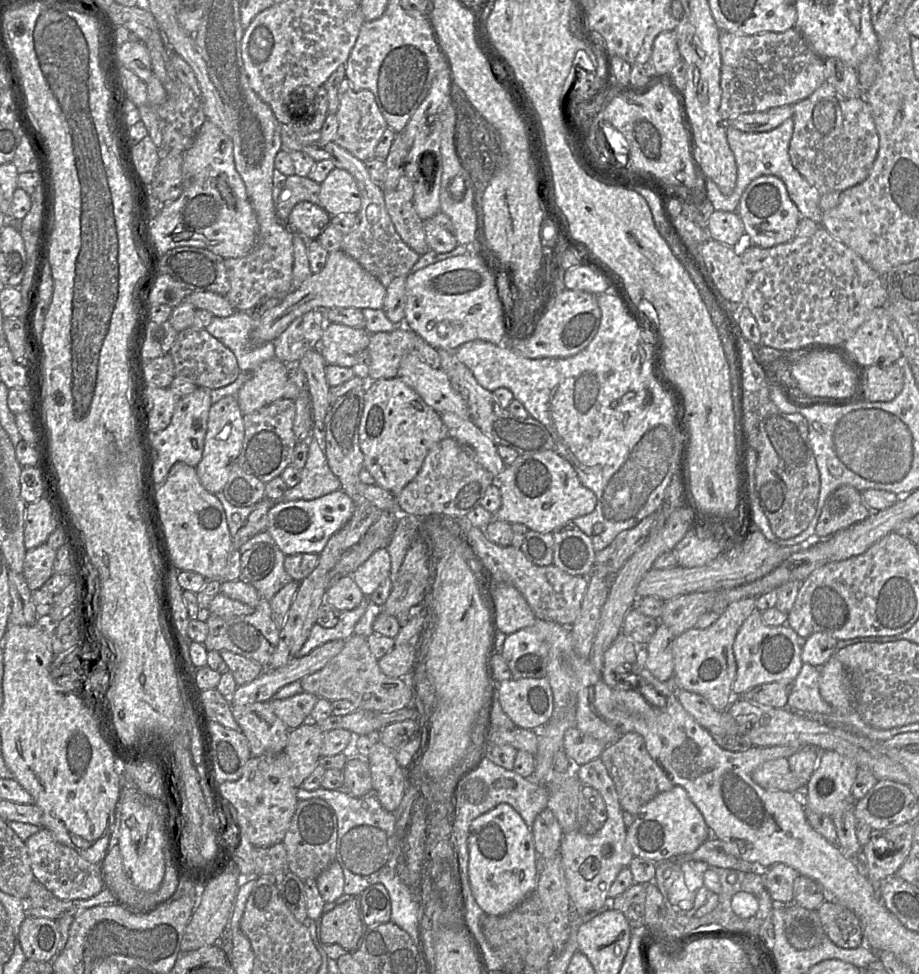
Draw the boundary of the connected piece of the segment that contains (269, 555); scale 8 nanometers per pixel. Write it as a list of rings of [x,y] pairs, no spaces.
[[[270,534],[268,538],[241,555],[239,580],[252,583],[271,572],[275,563],[276,549],[279,548]]]

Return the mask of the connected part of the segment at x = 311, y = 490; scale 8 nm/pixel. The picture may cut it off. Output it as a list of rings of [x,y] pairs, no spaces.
[[[311,433],[308,441],[308,458],[301,470],[300,482],[295,487],[289,488],[281,499],[274,501],[274,504],[314,500],[339,489],[341,489],[340,481],[332,473],[323,449],[319,447]]]

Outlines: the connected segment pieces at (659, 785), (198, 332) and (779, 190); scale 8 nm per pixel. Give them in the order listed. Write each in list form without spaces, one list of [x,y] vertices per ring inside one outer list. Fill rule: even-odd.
[[[629,732],[609,744],[601,753],[601,761],[612,778],[623,811],[636,815],[639,809],[656,795],[671,790],[675,785],[646,750],[643,737]]]
[[[190,327],[178,332],[169,355],[173,359],[175,376],[186,377],[197,387],[222,388],[234,382],[240,373],[235,355],[205,329]]]
[[[774,175],[754,179],[743,192],[737,212],[743,221],[747,241],[763,248],[791,241],[796,235],[799,220],[803,217],[790,198],[784,182]]]

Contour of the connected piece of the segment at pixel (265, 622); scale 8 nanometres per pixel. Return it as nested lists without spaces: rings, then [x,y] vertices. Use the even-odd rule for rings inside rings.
[[[260,599],[255,611],[250,615],[235,617],[220,617],[208,614],[206,618],[208,635],[204,641],[207,651],[229,650],[268,667],[270,658],[278,644],[280,627],[272,617],[270,602]]]

